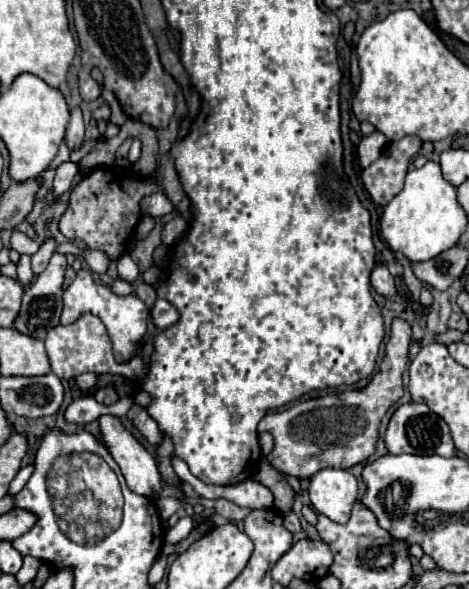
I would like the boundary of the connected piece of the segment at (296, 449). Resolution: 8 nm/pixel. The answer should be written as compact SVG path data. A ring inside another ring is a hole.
M393 318L385 358L371 382L361 390L343 390L293 404L283 412L269 412L259 422L259 432L271 432L275 446L267 460L283 474L309 478L321 468L349 468L375 454L379 424L387 410L403 396L403 370L411 344L411 326L403 318Z

